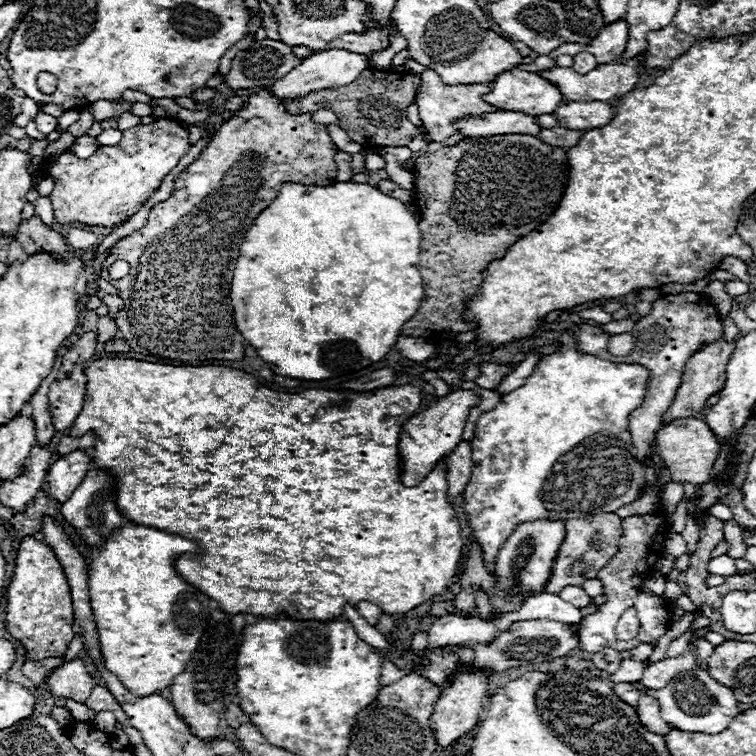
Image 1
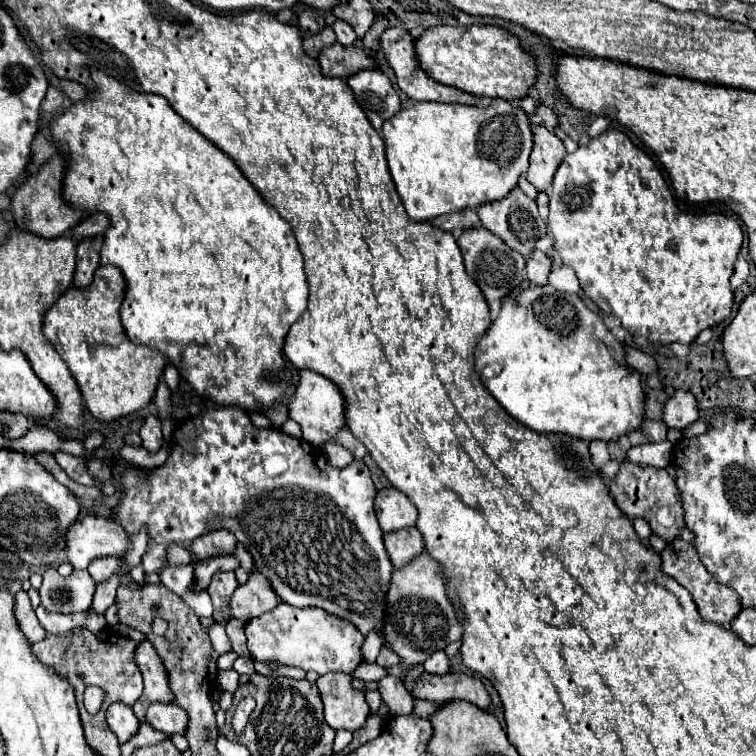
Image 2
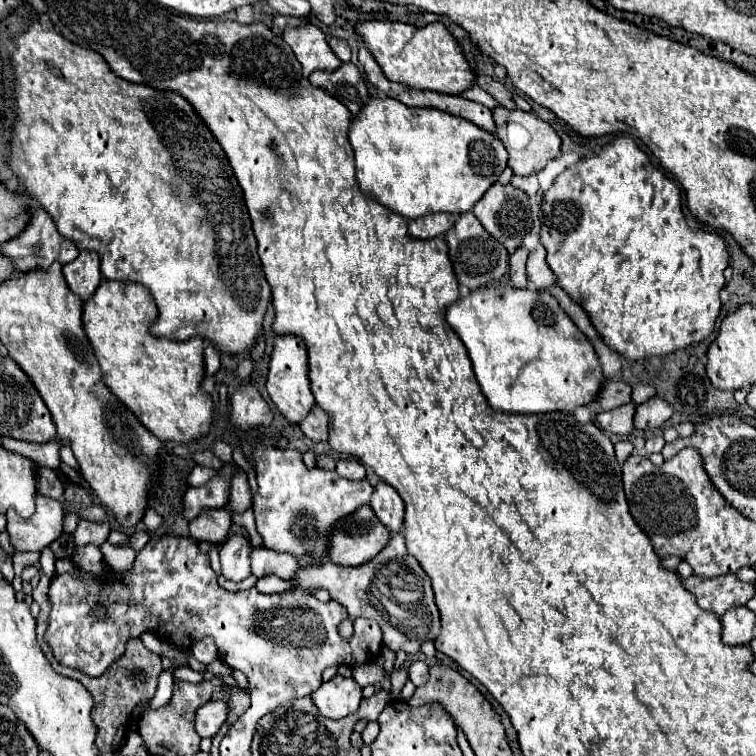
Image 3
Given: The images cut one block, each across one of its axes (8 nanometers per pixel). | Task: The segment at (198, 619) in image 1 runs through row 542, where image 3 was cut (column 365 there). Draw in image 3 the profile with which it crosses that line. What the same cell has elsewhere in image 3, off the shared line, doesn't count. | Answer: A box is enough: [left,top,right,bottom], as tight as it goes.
[350,98,508,218]

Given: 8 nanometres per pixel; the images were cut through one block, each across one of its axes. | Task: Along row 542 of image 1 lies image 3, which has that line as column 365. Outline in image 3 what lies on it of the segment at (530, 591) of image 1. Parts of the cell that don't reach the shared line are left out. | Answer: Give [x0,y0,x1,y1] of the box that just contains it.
[330,506,390,566]

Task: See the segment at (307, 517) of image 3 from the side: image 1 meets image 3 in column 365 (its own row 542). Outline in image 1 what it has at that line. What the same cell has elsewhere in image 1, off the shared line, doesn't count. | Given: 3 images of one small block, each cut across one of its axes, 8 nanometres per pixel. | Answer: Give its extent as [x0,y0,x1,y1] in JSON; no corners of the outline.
[464,332,662,570]

